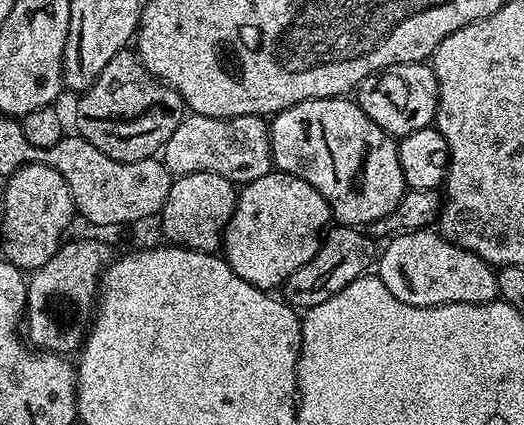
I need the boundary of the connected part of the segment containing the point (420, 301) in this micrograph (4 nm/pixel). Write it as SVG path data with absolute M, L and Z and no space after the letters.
M423 228L413 232L400 232L387 241L384 253L379 253L380 280L398 298L398 302L406 302L406 306L415 308L437 308L443 304L491 304L499 297L498 282L496 281L497 269L488 264L478 254L458 246L454 241L441 236L439 231L432 228Z

